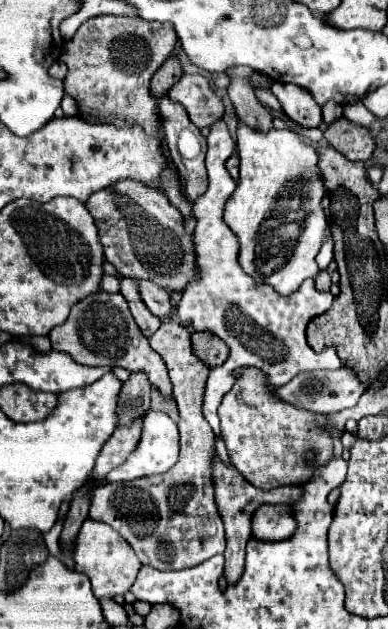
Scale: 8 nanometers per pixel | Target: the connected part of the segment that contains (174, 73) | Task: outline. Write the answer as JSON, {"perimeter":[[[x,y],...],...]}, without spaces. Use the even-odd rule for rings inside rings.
{"perimeter":[[[167,58],[165,62],[163,62],[163,66],[153,74],[153,78],[151,78],[151,96],[153,98],[163,98],[167,92],[169,92],[169,88],[175,84],[175,82],[179,82],[179,78],[183,76],[183,72],[181,72],[181,62],[179,62],[179,58]]]}

